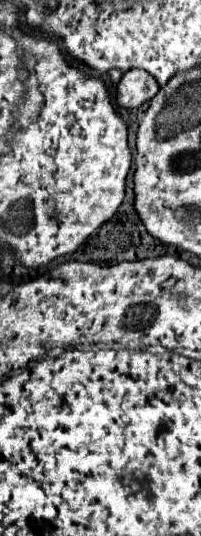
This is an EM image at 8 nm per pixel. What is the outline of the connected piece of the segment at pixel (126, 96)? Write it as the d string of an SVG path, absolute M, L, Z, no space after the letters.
M125 72L117 86L117 106L125 110L139 108L159 92L159 84L147 72Z

